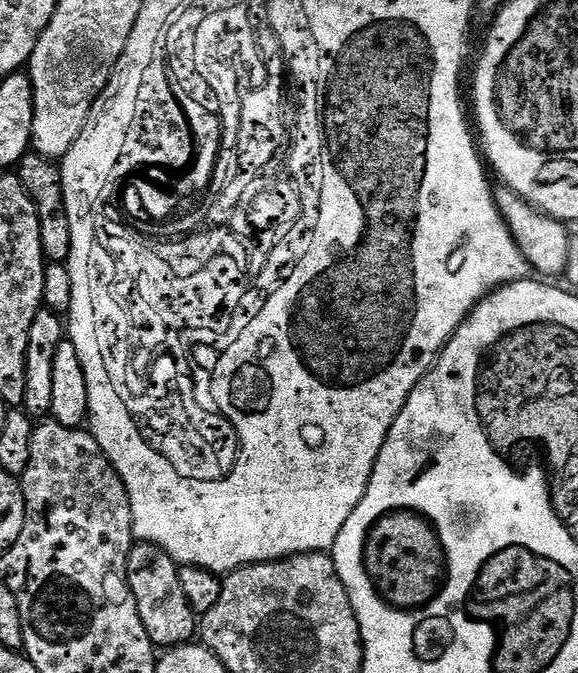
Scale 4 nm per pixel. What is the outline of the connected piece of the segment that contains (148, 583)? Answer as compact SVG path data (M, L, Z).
M133 543L128 555L128 581L138 602L138 614L153 645L167 650L187 644L197 635L198 617L192 611L190 602L186 602L186 594L182 594L180 568L170 554L153 544Z

